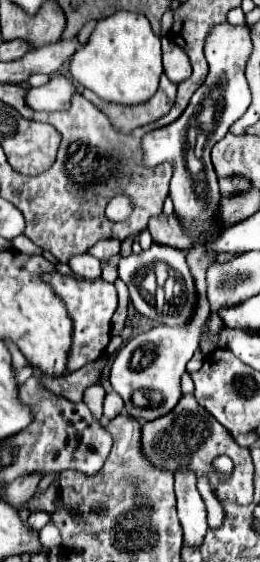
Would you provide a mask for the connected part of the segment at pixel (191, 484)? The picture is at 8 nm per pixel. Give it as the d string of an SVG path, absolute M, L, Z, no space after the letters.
M190 470L174 474L174 488L178 498L178 518L184 528L184 542L196 546L202 542L208 524L206 524L206 506L196 488L196 474Z

